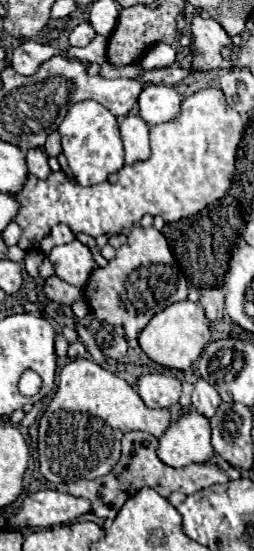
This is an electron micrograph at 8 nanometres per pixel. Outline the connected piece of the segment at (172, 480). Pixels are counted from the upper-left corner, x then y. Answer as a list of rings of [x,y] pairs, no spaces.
[[[132,431],[124,435],[122,441],[122,457],[116,463],[116,467],[112,469],[112,473],[92,479],[92,481],[76,481],[68,485],[68,493],[72,493],[74,497],[86,497],[92,503],[92,513],[96,513],[102,519],[114,519],[116,513],[122,509],[122,505],[142,487],[152,487],[154,491],[158,491],[162,497],[168,497],[172,491],[180,491],[186,495],[192,495],[200,489],[206,489],[210,485],[216,483],[228,483],[230,477],[214,463],[192,463],[188,467],[182,469],[174,469],[164,465],[158,457],[156,457],[156,443],[158,439],[152,437],[150,433],[140,433],[140,431]]]

